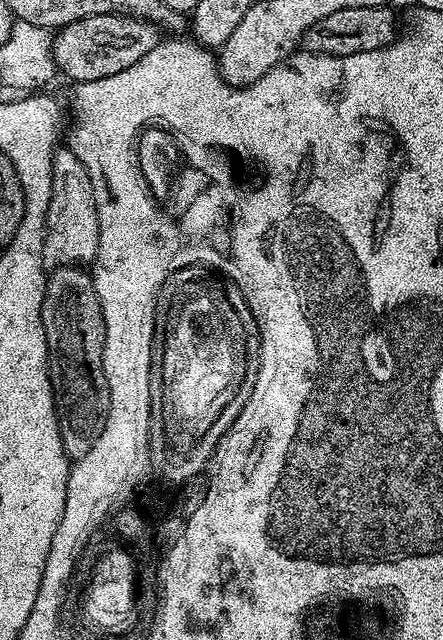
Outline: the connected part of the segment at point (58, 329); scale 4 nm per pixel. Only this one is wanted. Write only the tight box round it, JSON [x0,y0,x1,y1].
[42,266,110,459]

